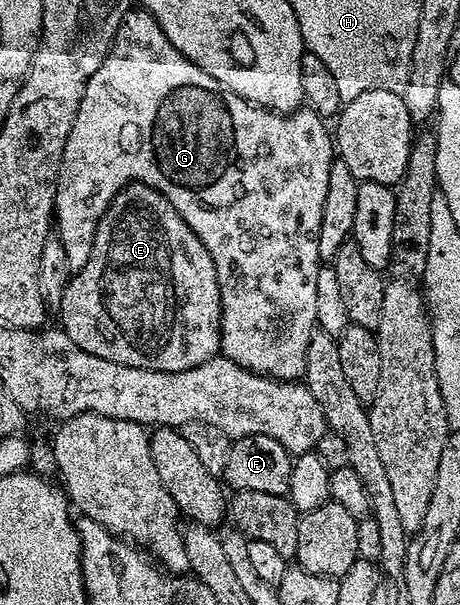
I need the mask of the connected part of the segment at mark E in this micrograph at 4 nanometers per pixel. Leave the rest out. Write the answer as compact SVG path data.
M129 184L112 199L111 206L99 220L89 259L85 263L85 267L78 269L68 281L65 291L61 295L61 303L57 306L57 313L59 313L60 321L58 324L63 332L69 335L69 339L73 339L73 343L77 343L77 347L81 347L81 351L89 351L89 355L97 355L97 359L109 359L109 363L121 363L125 367L141 367L153 371L189 371L189 367L197 367L201 363L210 361L220 352L219 320L223 314L223 308L213 259L209 255L209 251L205 251L201 239L197 239L197 235L193 235L193 231L185 223L185 219L181 219L181 215L177 215L177 211L169 203L169 199L148 185Z

